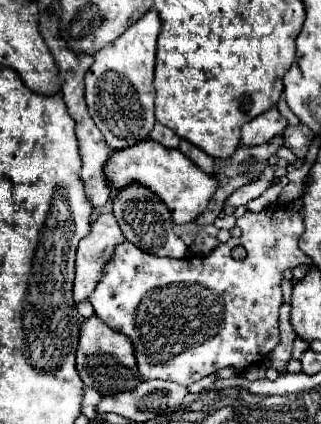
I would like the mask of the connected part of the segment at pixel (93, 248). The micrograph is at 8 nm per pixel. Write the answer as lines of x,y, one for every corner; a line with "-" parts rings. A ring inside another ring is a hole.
101,214
93,226
91,234
79,242
77,248
77,274
75,274
75,288
73,296
75,302
87,300
105,268
105,264
113,258
113,250
117,244
123,244
125,236
117,226
113,214

